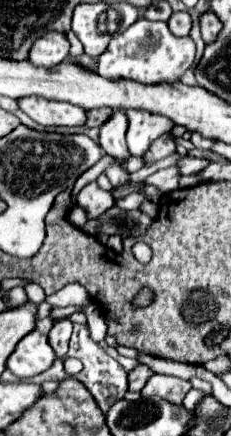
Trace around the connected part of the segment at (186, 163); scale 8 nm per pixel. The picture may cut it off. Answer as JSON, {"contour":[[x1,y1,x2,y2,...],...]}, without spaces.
{"contour":[[184,156,180,162,178,162,178,168,182,174,196,174,200,170,204,170,210,162,206,158,192,158,192,156]]}

